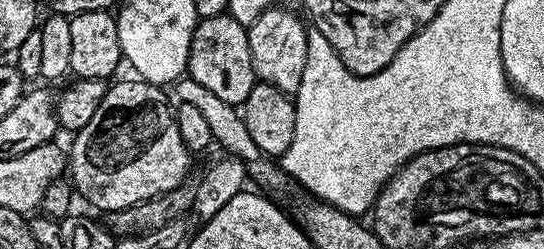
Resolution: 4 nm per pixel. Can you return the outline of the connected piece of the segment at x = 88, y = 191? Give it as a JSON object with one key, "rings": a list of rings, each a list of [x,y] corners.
{"rings":[[[139,77],[130,78],[120,83],[112,82],[108,86],[101,105],[97,105],[97,113],[93,113],[85,129],[74,132],[71,151],[69,147],[70,182],[74,190],[82,198],[84,195],[100,213],[144,203],[149,201],[149,197],[169,193],[188,182],[187,170],[191,167],[193,155],[188,151],[185,141],[181,141],[181,131],[177,129],[172,104],[167,104],[161,88],[143,83],[147,81]]]}

